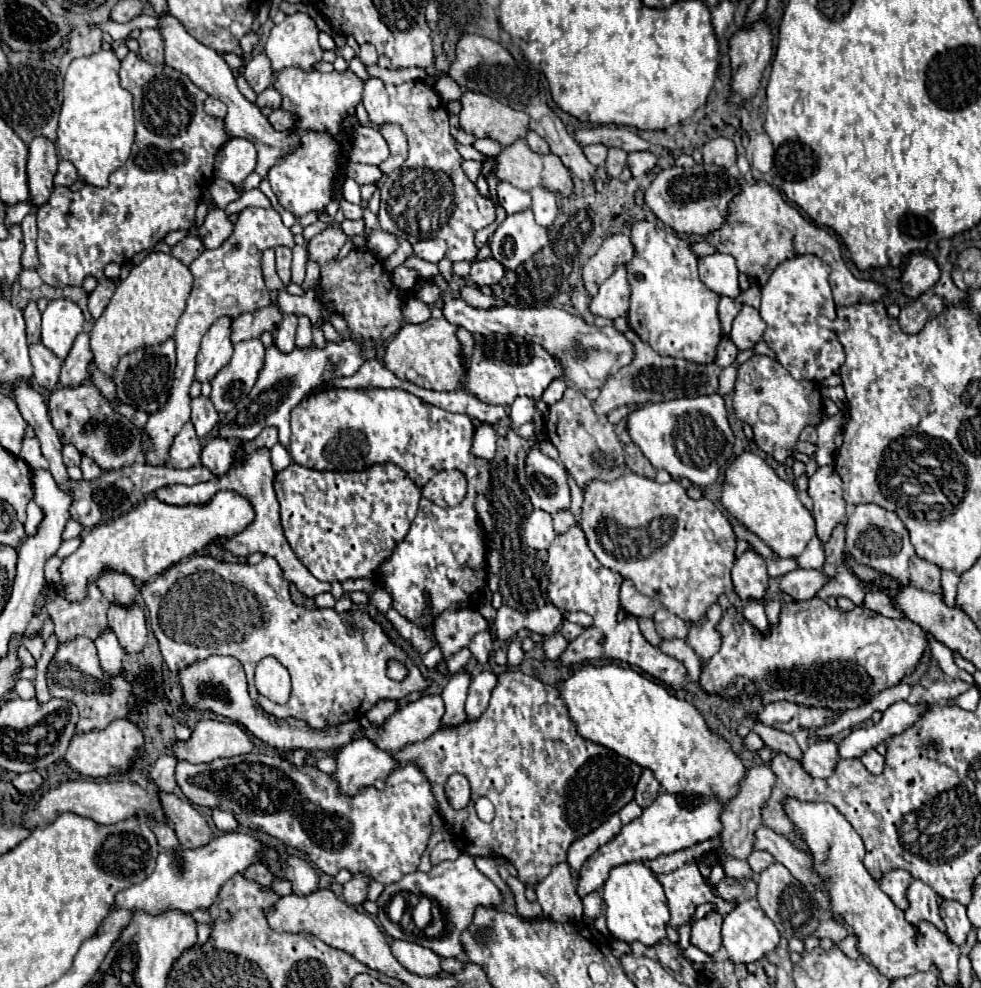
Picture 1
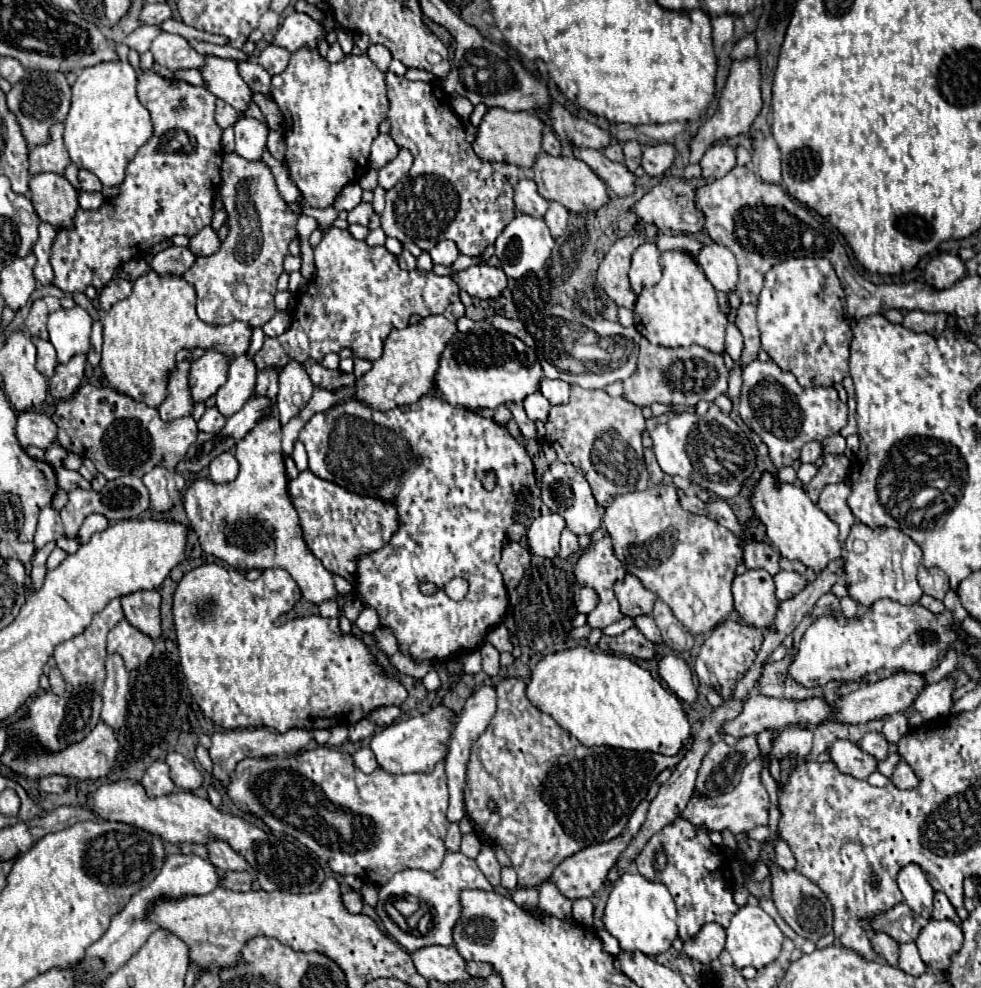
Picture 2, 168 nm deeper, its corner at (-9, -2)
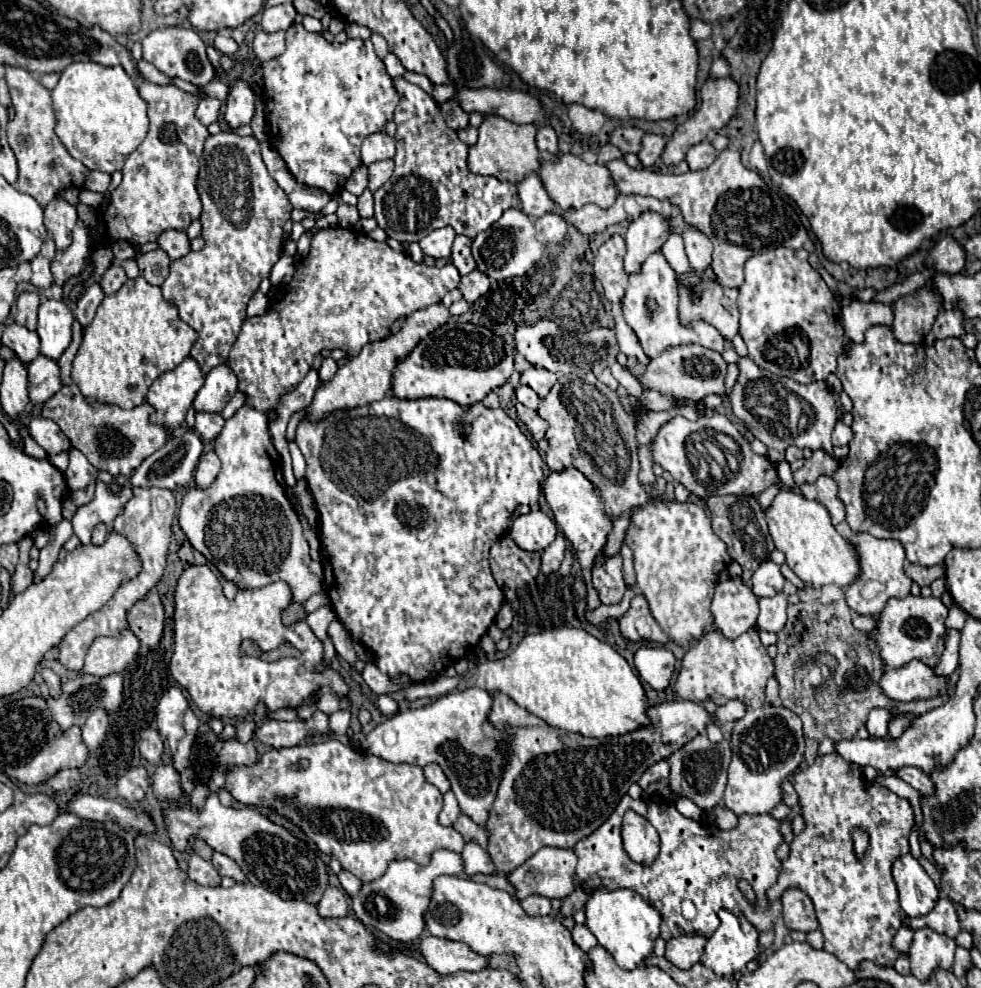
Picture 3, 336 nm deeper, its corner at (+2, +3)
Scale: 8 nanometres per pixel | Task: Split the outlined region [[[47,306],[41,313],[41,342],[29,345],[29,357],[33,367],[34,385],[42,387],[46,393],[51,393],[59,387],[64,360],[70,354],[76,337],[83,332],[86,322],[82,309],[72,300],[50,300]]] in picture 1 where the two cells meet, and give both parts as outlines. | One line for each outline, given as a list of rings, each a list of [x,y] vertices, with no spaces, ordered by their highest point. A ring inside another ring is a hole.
[[[66,298],[48,302],[41,313],[41,342],[60,359],[66,360],[76,337],[86,326],[77,303]]]
[[[42,342],[29,345],[29,357],[33,367],[34,385],[42,387],[46,393],[57,389],[64,360],[52,353]]]

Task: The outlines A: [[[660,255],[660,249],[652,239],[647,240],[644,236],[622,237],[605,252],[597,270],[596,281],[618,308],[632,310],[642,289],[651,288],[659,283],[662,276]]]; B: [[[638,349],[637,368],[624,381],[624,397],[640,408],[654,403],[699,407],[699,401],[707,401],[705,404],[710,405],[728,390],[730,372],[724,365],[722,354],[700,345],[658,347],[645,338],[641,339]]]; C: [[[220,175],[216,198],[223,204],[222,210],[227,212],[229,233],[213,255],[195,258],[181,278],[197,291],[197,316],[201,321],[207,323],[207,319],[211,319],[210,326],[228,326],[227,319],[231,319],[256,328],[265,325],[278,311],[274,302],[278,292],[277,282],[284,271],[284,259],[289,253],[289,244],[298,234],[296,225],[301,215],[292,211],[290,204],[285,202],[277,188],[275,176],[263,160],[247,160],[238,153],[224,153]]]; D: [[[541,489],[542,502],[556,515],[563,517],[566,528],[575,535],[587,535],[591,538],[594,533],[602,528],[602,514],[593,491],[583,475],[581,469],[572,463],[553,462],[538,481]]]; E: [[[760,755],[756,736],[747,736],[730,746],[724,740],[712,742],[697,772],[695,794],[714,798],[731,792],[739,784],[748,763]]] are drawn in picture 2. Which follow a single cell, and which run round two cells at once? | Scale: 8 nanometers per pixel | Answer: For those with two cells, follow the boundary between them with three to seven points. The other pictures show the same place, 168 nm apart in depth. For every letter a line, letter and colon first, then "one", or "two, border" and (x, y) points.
A: two, border (646, 239), (632, 253), (627, 273), (631, 289), (636, 296)
B: one
C: one
D: one
E: one

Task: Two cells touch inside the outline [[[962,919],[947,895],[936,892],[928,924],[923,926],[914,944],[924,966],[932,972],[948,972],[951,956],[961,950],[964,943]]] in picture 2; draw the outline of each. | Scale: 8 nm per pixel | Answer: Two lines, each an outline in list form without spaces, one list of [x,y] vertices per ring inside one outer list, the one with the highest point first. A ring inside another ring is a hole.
[[[936,892],[936,895],[934,895],[934,906],[930,919],[951,919],[951,922],[954,922],[956,925],[961,926],[962,924],[962,919],[959,918],[955,906],[947,898],[947,895],[941,892]]]
[[[951,919],[928,920],[914,942],[924,966],[932,972],[948,972],[951,956],[961,950],[963,943],[963,930]]]

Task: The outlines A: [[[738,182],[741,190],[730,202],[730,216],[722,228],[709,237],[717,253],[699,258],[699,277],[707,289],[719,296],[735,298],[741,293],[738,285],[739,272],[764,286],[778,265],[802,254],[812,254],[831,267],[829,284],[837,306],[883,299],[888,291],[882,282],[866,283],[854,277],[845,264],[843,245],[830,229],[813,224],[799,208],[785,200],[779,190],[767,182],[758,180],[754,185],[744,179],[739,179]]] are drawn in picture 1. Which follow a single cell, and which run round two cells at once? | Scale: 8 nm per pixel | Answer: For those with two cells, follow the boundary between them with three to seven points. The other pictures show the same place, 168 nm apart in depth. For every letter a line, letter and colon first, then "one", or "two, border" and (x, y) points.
A: two, border (717, 252), (722, 251), (729, 254), (734, 259), (739, 271)

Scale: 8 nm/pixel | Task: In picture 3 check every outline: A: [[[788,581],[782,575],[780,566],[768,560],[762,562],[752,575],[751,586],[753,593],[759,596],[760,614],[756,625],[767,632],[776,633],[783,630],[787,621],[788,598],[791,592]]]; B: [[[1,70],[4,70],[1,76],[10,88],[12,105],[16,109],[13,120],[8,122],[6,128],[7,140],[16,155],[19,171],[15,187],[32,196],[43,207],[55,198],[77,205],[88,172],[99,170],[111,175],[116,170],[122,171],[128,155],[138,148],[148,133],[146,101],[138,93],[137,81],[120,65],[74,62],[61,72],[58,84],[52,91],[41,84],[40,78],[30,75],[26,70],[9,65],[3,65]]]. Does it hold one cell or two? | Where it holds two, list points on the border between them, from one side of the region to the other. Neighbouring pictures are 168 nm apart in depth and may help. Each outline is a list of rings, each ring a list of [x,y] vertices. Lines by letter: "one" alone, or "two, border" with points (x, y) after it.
A: two, border (786, 584), (775, 595), (759, 599)
B: two, border (51, 91), (50, 97), (56, 119), (54, 133), (65, 149), (88, 171)

